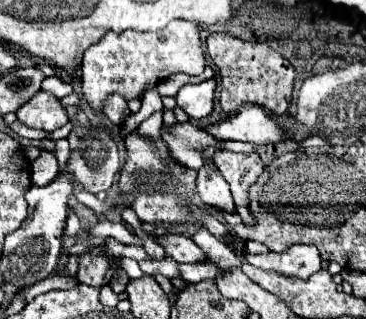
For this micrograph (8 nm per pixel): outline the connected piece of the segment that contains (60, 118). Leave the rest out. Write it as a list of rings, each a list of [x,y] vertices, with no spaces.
[[[44,91],[34,95],[34,99],[30,99],[28,103],[24,103],[16,111],[16,117],[20,123],[32,129],[44,129],[44,131],[54,131],[68,123],[68,115],[60,105],[60,101],[54,95]]]

